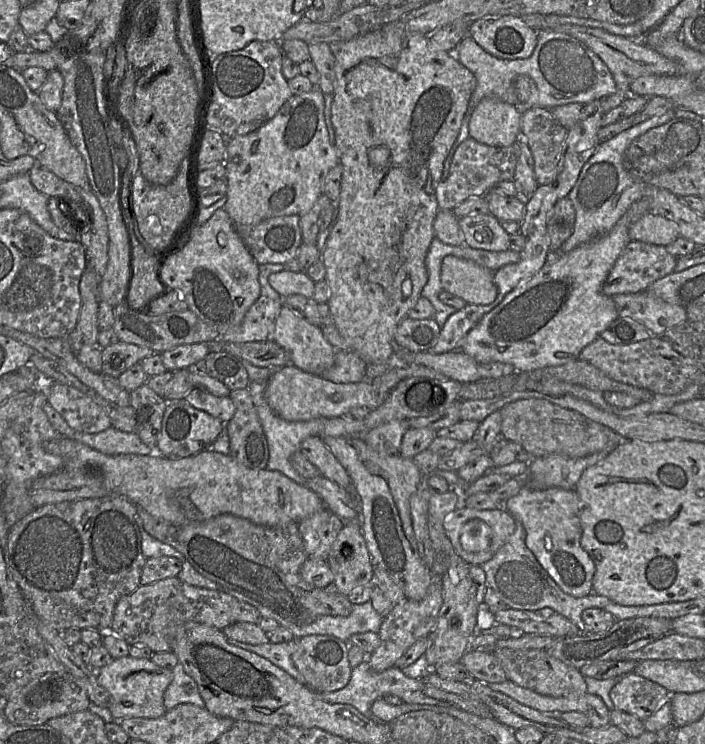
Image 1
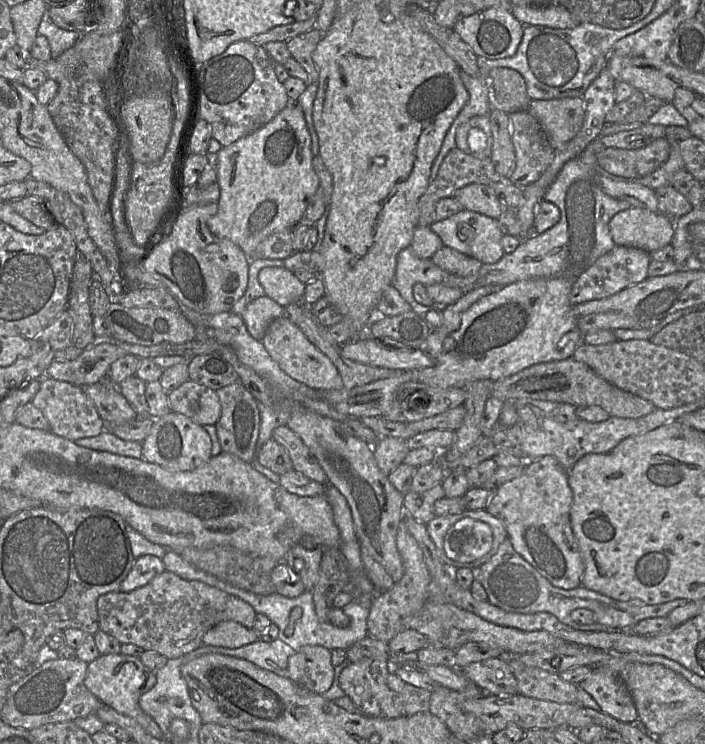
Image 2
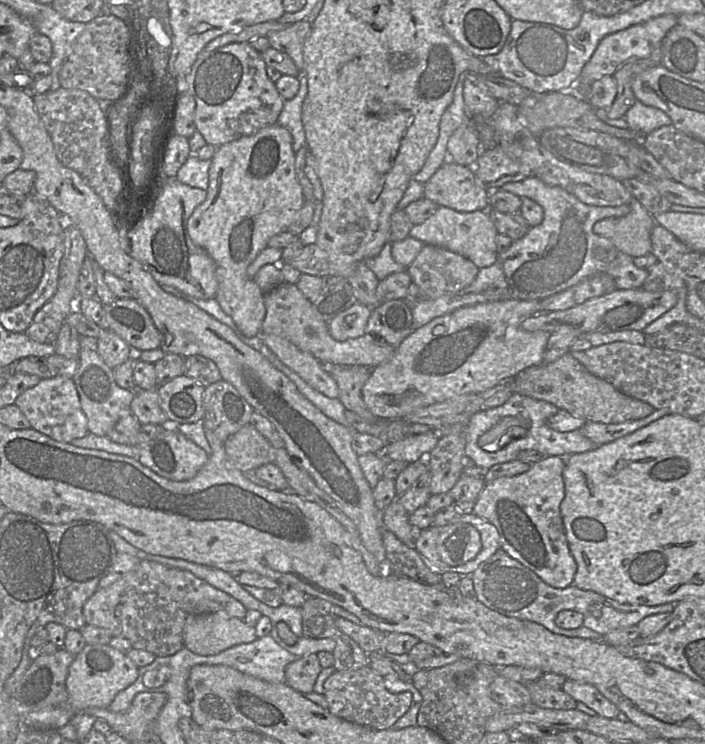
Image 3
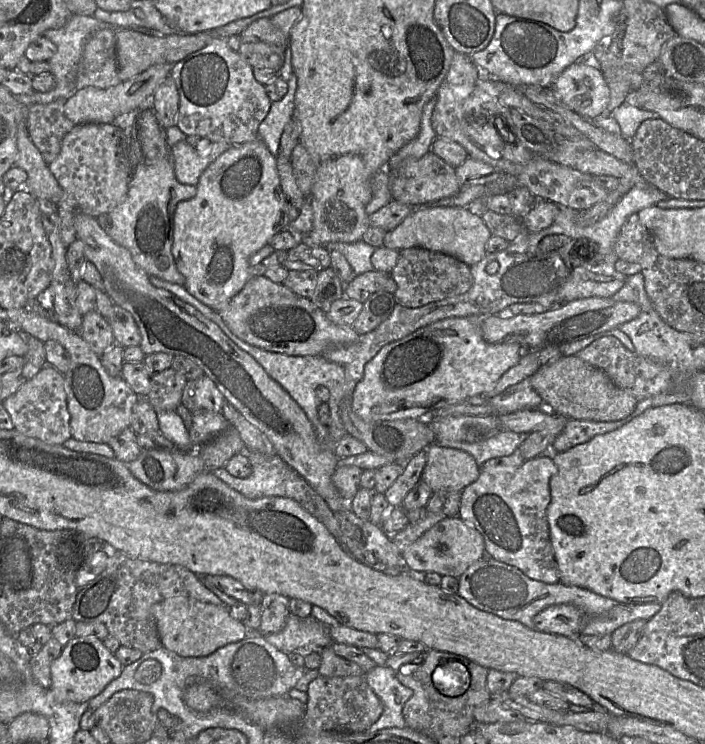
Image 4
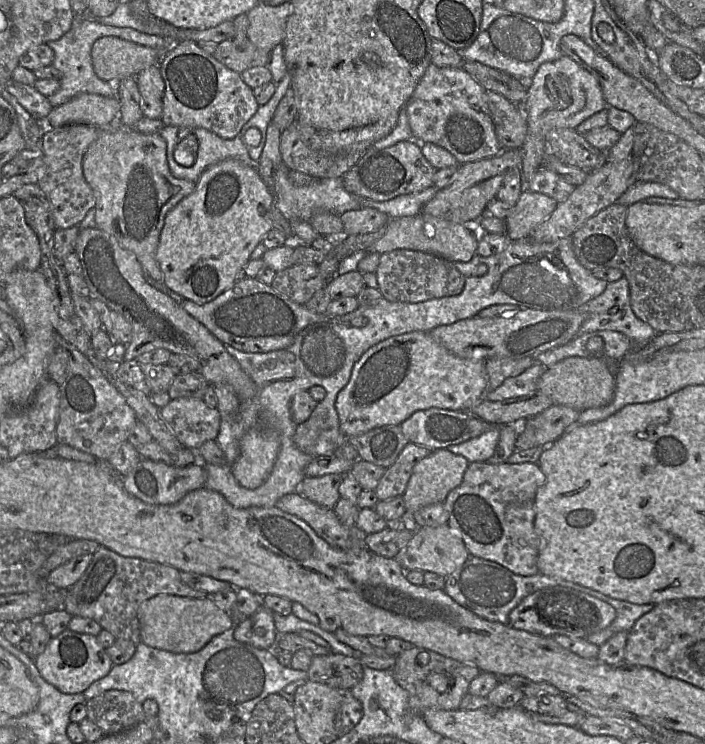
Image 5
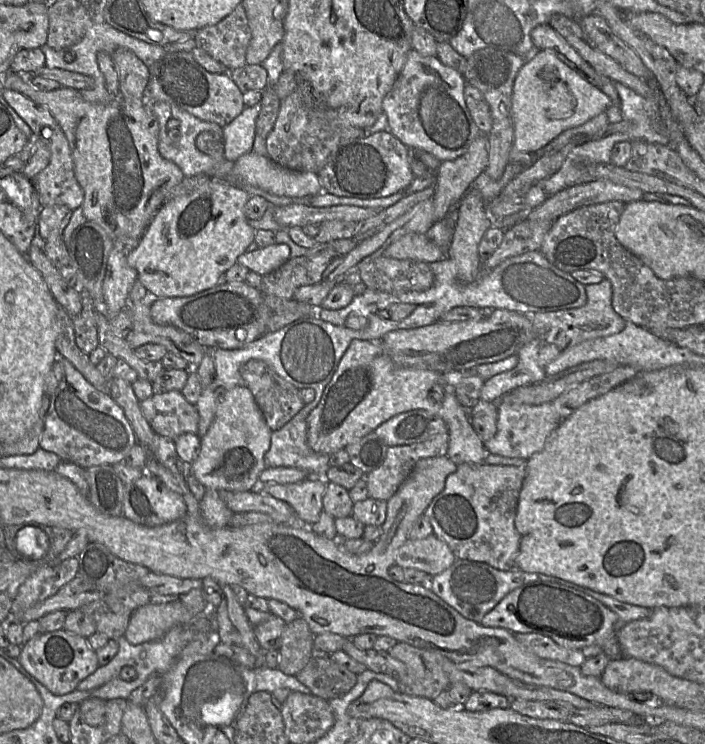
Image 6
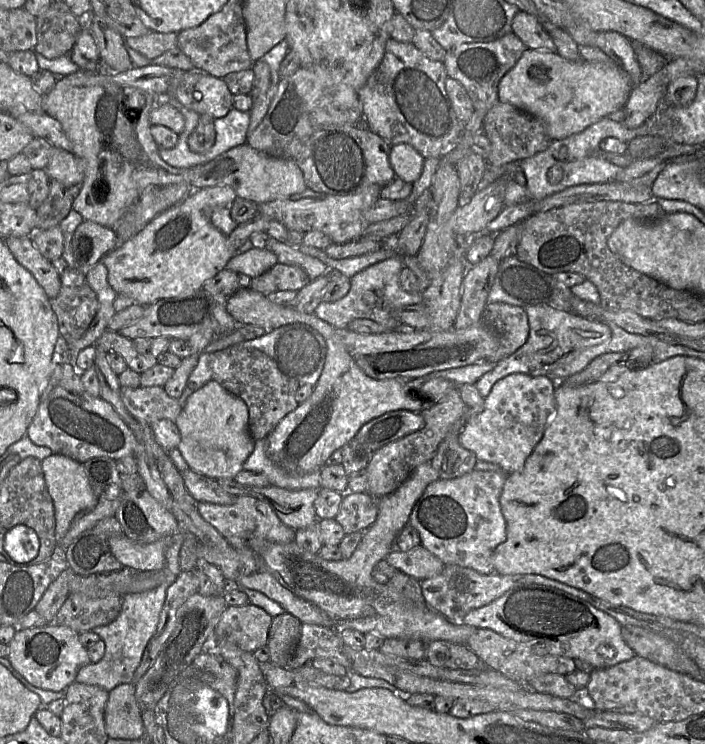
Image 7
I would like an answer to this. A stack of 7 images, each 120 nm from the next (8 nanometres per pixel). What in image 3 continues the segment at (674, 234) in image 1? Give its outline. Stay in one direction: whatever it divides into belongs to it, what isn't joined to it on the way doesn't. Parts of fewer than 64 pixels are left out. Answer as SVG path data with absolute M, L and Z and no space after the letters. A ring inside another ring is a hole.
M633 201L630 205L627 215L597 222L594 232L634 258L646 256L651 252L651 231L656 222L654 216L638 202Z

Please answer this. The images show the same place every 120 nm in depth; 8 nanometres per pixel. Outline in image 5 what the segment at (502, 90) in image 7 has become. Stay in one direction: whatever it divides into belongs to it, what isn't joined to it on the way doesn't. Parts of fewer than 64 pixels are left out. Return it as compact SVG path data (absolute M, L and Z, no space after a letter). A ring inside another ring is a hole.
M566 55L541 64L527 87L523 104L527 118L527 135L521 147L522 160L519 167L523 190L535 173L541 169L546 154L546 136L555 128L576 129L594 114L608 108L598 79Z

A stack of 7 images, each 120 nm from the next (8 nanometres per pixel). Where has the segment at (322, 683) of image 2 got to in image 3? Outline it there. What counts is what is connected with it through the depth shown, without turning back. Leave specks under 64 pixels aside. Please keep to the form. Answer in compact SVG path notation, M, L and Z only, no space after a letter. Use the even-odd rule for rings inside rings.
M317 653L298 656L285 667L285 683L302 694L311 693L321 670Z

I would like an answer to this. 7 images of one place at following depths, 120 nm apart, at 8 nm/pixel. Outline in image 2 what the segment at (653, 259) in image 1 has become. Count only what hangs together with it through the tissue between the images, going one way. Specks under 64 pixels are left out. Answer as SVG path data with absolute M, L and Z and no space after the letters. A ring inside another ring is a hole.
M617 246L581 274L573 283L570 292L572 305L601 300L610 297L628 287L645 281L648 277L648 268L651 254L635 247Z

